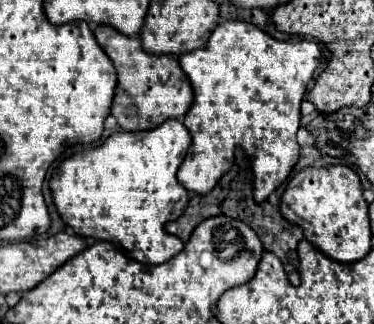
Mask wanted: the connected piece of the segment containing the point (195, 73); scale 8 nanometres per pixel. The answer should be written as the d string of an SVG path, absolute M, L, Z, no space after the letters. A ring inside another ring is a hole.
M245 21L219 23L205 47L181 55L179 63L193 85L195 101L183 117L193 143L177 171L177 181L187 191L209 193L233 166L235 147L243 147L255 177L253 197L263 203L299 159L295 137L301 119L299 105L319 61L317 43L277 41Z

